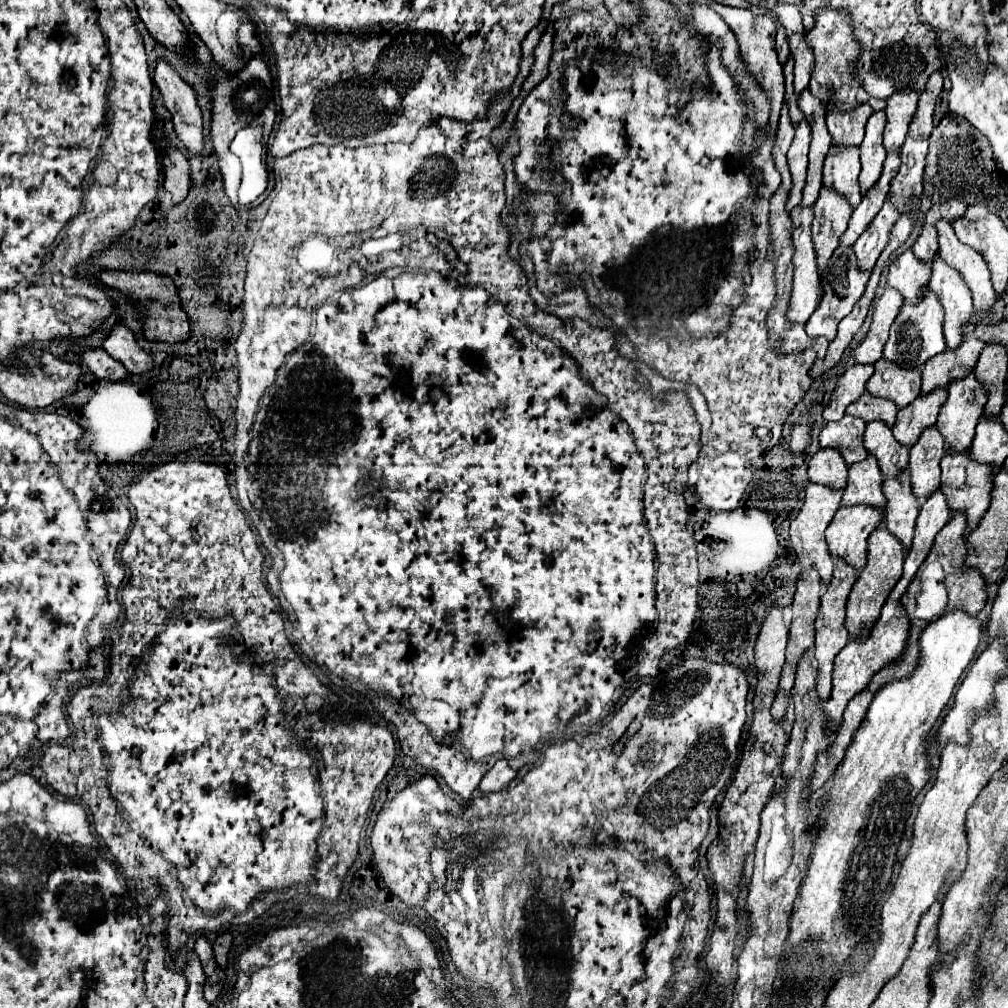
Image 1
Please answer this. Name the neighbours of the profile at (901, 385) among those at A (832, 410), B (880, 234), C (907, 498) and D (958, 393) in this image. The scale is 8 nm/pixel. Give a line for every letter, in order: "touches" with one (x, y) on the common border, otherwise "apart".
A: touches (868, 379)
B: apart
C: apart
D: apart

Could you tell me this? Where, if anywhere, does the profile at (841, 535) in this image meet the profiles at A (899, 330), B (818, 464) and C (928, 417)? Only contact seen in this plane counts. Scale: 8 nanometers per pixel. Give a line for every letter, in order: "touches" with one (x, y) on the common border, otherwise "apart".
A: apart
B: apart
C: apart

